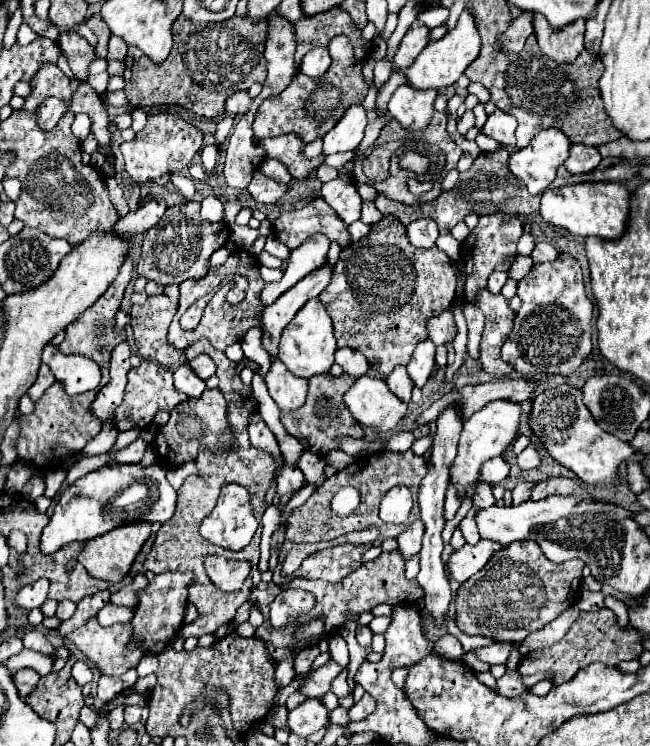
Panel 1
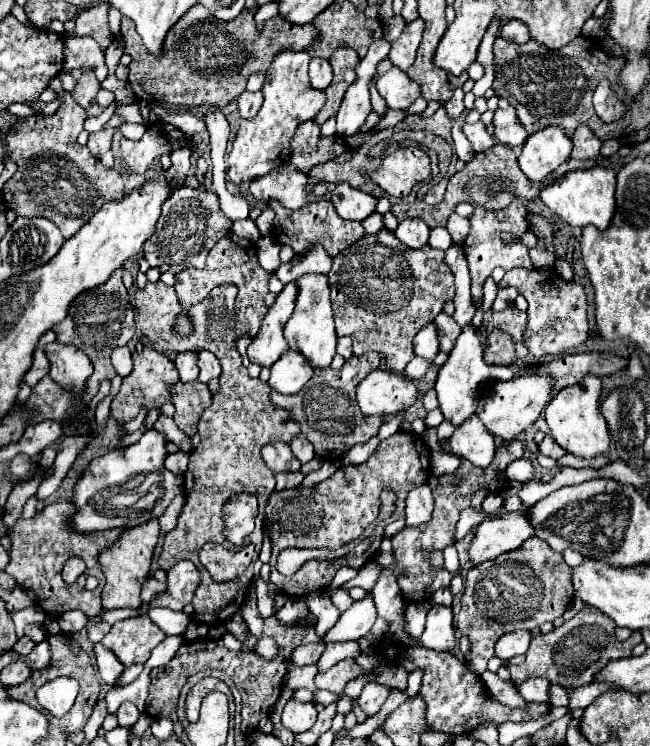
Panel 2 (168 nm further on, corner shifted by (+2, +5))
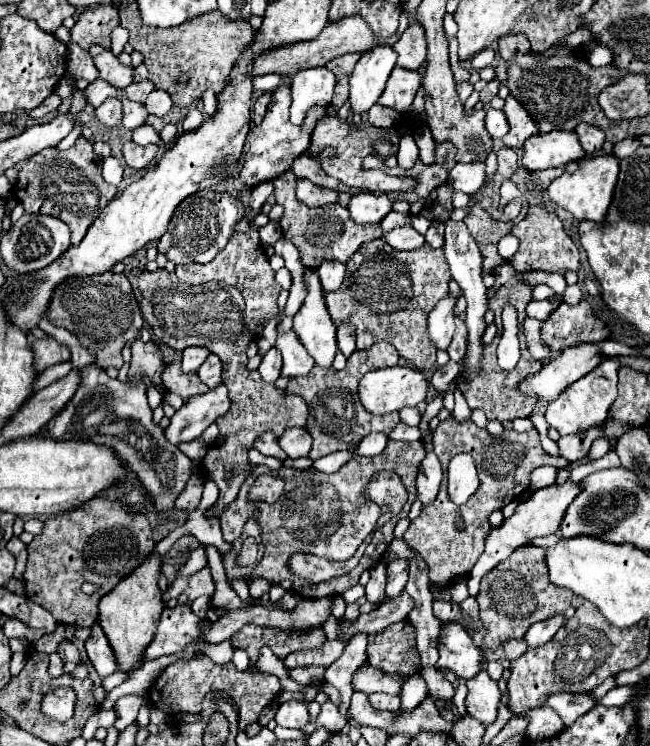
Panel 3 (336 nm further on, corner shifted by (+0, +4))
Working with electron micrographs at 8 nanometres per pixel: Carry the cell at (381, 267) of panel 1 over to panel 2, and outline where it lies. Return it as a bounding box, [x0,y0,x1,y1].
[329,229,453,373]

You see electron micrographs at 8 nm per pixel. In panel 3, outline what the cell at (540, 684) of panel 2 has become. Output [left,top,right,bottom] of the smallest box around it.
[547,692,597,726]

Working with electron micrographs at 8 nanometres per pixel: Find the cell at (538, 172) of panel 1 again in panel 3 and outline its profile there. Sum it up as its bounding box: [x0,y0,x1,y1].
[523,130,583,170]

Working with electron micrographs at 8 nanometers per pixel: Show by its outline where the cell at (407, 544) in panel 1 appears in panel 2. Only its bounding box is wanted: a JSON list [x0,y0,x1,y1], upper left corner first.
[405,483,433,527]

